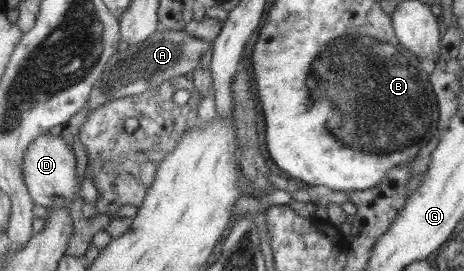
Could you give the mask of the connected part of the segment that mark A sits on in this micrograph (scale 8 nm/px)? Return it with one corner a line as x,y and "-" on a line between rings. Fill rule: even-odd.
159,29
148,35
138,45
128,45
124,50
114,52
104,64
98,79
93,83
90,95
86,100
86,107
92,111
100,103
110,99
146,93
150,88
156,88
163,81
173,79
178,75
185,75
199,65
202,54
212,45
211,41
204,41
192,37
184,30

